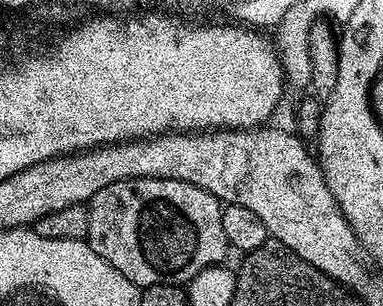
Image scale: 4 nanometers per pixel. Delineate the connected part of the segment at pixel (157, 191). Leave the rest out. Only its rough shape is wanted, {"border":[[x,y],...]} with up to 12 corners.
{"border":[[136,177],[87,202],[89,246],[139,287],[230,252],[222,202]]}

